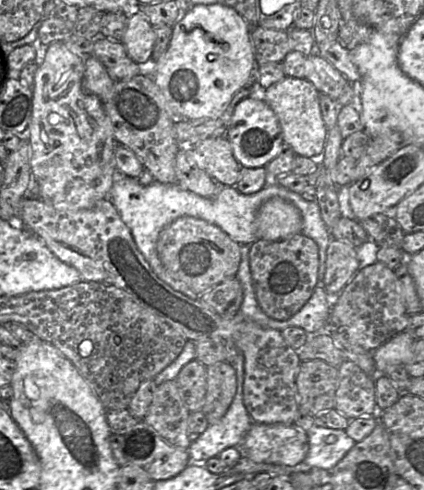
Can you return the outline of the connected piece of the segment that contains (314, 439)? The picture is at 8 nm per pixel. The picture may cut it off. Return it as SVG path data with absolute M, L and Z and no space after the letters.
M314 425L306 433L309 439L309 451L304 461L295 466L330 471L356 444L345 430Z

